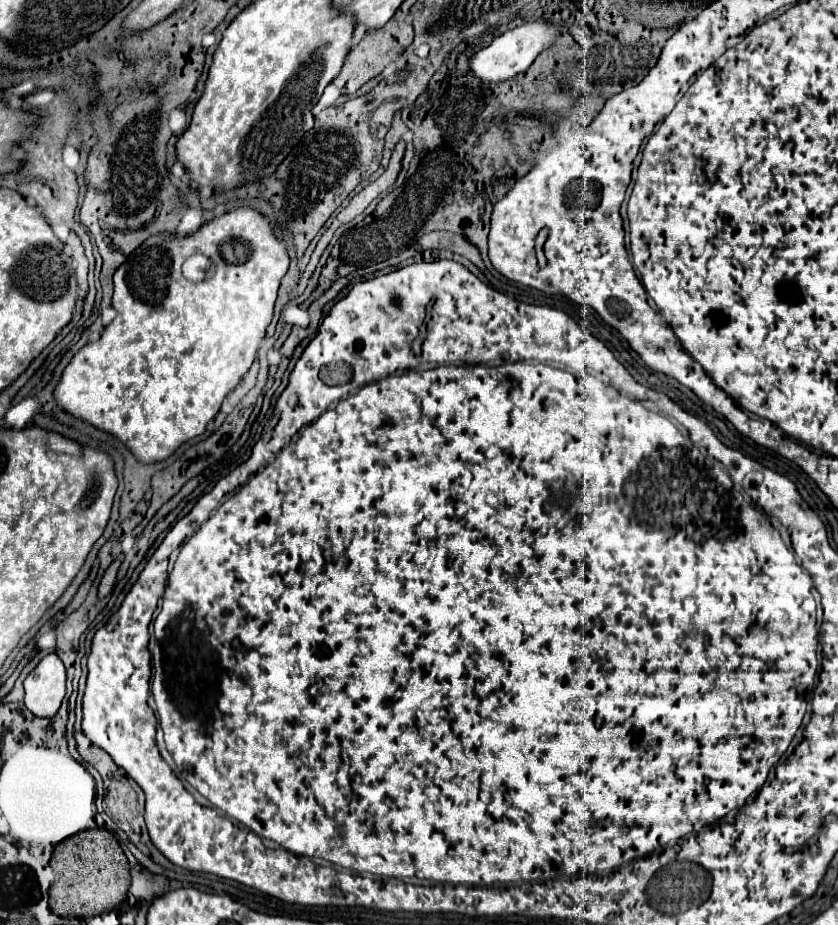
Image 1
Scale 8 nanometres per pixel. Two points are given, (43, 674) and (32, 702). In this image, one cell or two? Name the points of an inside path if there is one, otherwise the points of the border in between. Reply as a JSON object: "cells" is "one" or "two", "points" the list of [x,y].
{"cells":"one","points":[[38,688]]}

